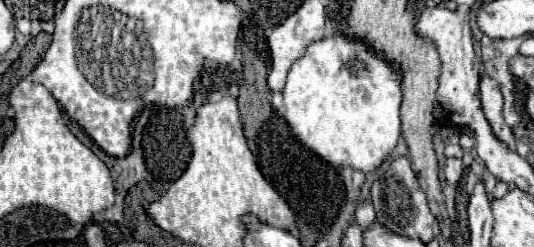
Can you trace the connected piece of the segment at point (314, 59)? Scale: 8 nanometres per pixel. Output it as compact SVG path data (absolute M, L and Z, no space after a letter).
M332 36L322 42L310 44L310 50L290 68L286 86L284 86L284 106L286 120L296 138L316 152L322 160L332 166L348 166L360 172L372 172L382 166L382 162L390 156L400 138L400 74L392 70L390 62L376 56L364 42Z

